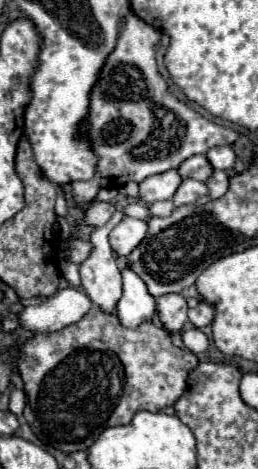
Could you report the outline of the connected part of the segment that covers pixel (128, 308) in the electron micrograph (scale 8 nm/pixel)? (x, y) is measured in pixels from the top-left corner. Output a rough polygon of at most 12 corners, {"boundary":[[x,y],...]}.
{"boundary":[[123,270],[115,312],[127,328],[149,322],[155,298],[145,282]]}

